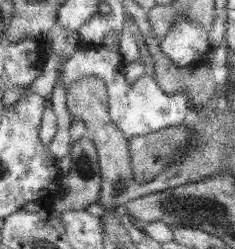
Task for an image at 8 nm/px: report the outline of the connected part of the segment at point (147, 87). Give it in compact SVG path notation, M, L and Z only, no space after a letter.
M79 43L79 49L71 55L65 65L59 65L59 78L68 89L71 82L85 76L99 76L105 81L108 93L109 115L117 127L129 137L147 135L165 128L179 128L189 113L189 94L179 90L173 94L165 93L149 74L141 76L137 82L127 81L120 54L105 47L87 46Z

